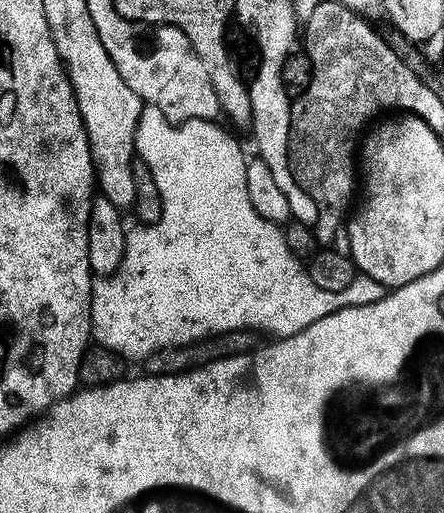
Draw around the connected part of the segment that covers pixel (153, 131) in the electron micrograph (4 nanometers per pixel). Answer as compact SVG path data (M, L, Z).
M143 105L142 115L138 121L140 127L140 145L137 147L136 154L141 161L148 164L148 168L152 172L152 180L156 180L156 188L160 188L160 200L162 201L162 215L160 220L151 222L149 224L138 224L135 225L135 230L131 229L126 235L126 247L124 248L124 260L120 264L120 268L114 273L113 276L98 276L93 279L90 287L90 328L92 331L92 338L97 345L103 346L106 350L115 350L118 354L121 354L123 359L131 360L130 358L138 358L138 360L144 360L151 354L153 350L159 350L160 348L172 348L173 346L187 346L189 342L200 342L208 338L214 337L216 334L223 334L224 332L232 332L233 330L253 330L259 335L262 334L274 334L275 339L287 338L292 336L296 332L300 332L304 328L308 328L312 324L316 324L316 320L320 320L324 316L328 316L332 312L337 310L343 310L345 306L363 306L364 304L372 304L376 300L380 300L384 293L384 287L380 285L376 280L367 278L365 276L357 276L352 280L352 284L349 284L348 288L344 289L344 292L328 292L324 291L323 288L317 287L310 279L310 271L305 265L295 256L292 251L288 248L286 243L285 233L280 229L279 223L269 222L264 220L264 216L260 216L256 212L256 208L252 208L252 200L248 200L248 187L244 184L244 172L246 171L246 163L248 161L247 155L242 155L242 150L238 147L238 142L229 134L226 130L221 130L217 121L206 121L204 119L188 119L186 122L182 122L178 125L170 123L164 118L164 116L155 108L149 105Z

